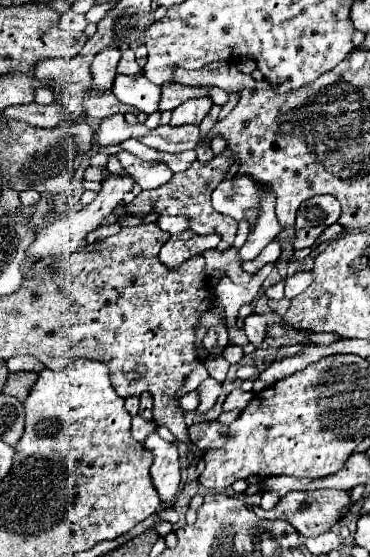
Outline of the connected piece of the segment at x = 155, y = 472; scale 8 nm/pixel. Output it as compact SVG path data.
M150 433L144 441L144 447L154 453L150 475L160 499L172 501L180 485L180 465L176 445L160 439L156 433Z

